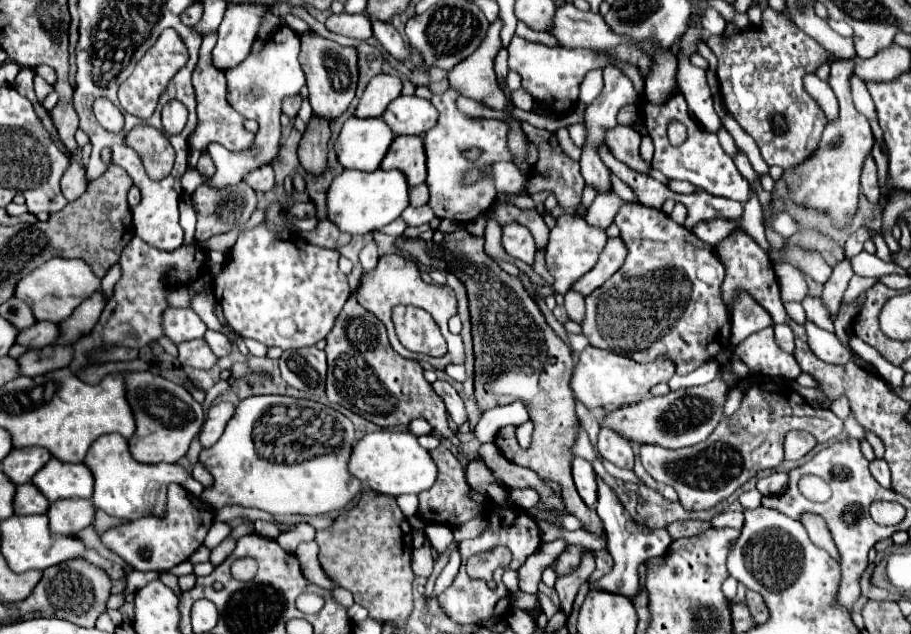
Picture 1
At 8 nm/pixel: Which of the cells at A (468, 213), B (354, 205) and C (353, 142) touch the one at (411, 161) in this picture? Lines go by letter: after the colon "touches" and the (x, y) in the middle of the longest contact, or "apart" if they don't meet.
A: touches (425, 158)
B: touches (398, 170)
C: touches (387, 152)

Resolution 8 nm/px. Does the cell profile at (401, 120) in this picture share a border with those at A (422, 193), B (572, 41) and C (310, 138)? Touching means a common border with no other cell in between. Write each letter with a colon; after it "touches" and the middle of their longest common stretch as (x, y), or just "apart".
A: apart
B: apart
C: apart

